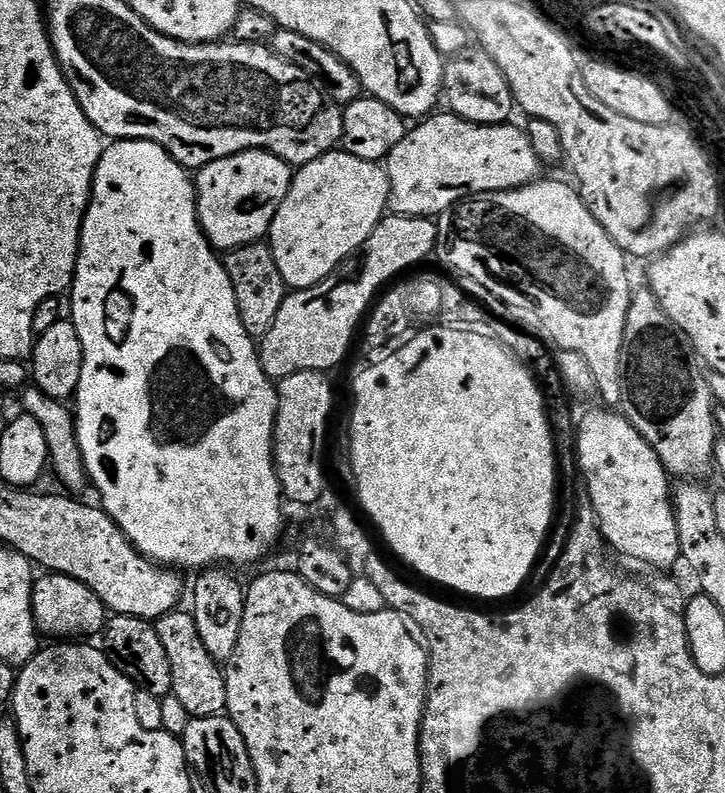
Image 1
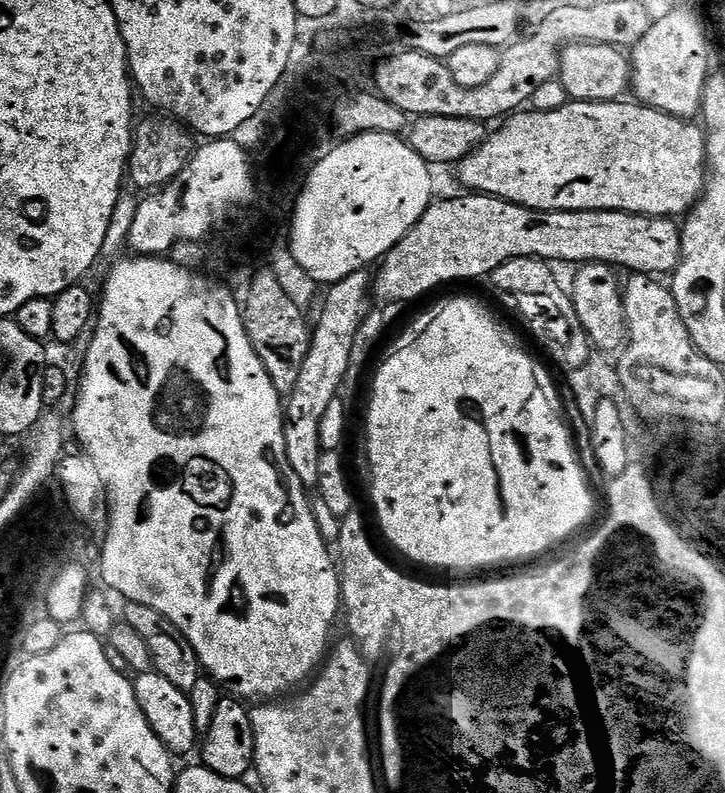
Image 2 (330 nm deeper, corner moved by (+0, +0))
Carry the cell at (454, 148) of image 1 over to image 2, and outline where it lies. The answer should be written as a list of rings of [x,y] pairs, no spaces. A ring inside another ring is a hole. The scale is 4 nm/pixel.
[[[572,100],[568,104],[562,106],[560,109],[550,110],[549,112],[537,112],[535,110],[516,110],[512,115],[503,121],[504,124],[496,133],[485,135],[484,141],[477,146],[474,151],[469,154],[465,160],[460,161],[458,171],[460,171],[460,180],[465,184],[465,189],[471,190],[476,194],[483,194],[485,196],[497,196],[503,200],[509,200],[515,204],[521,204],[527,208],[533,208],[536,212],[581,212],[582,210],[610,210],[611,212],[635,212],[637,216],[666,216],[669,218],[680,218],[685,214],[691,212],[692,207],[696,205],[700,195],[704,193],[704,182],[706,179],[706,161],[708,155],[706,154],[706,133],[699,123],[693,122],[691,119],[683,116],[671,116],[657,108],[650,108],[647,104],[639,102],[631,102],[632,104],[624,104],[625,102],[617,102],[615,100],[607,100],[606,102],[586,102],[585,100]]]

